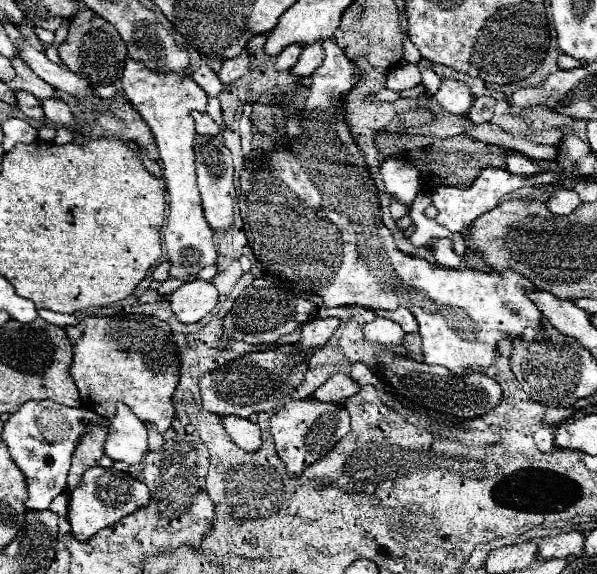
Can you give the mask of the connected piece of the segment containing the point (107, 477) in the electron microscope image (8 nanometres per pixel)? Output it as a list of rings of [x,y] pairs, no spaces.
[[[102,466],[88,468],[82,476],[80,486],[76,486],[68,498],[68,522],[72,526],[72,536],[84,542],[98,530],[112,526],[120,518],[138,510],[140,506],[146,506],[148,500],[150,500],[148,486],[132,478],[130,474],[118,472],[114,468],[102,468]]]

